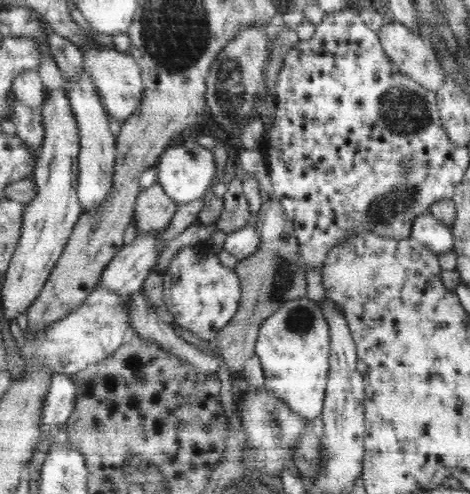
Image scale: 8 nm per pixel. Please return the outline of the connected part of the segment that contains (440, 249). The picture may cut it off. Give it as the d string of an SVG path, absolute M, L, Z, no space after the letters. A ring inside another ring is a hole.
M430 212L418 215L413 220L410 237L436 254L448 252L454 247L452 228L443 225Z

